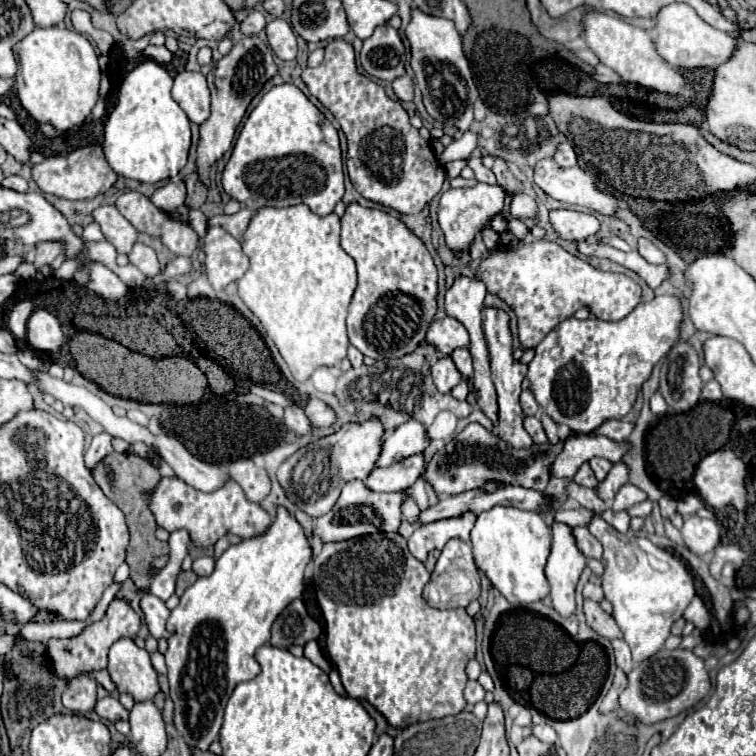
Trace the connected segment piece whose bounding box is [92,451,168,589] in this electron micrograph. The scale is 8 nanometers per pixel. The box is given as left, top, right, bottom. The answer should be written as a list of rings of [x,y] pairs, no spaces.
[[[112,451],[92,469],[92,477],[98,483],[98,487],[104,491],[104,495],[112,499],[112,503],[116,503],[118,509],[126,515],[126,523],[130,529],[130,545],[126,551],[126,563],[130,565],[130,577],[140,589],[148,589],[154,579],[154,573],[150,571],[150,563],[156,557],[162,557],[168,553],[168,543],[156,539],[156,521],[142,497],[142,491],[148,491],[156,485],[156,467],[148,459],[140,459],[132,453]]]

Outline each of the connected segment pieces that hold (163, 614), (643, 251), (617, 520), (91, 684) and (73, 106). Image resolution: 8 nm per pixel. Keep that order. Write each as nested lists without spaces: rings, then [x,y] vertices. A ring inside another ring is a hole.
[[[146,593],[146,595],[142,597],[142,601],[140,601],[140,607],[142,607],[144,619],[146,619],[146,623],[148,623],[150,635],[156,637],[156,639],[160,639],[160,637],[168,639],[168,637],[172,635],[172,633],[168,633],[168,629],[166,629],[166,621],[168,621],[168,617],[170,617],[170,611],[168,611],[168,607],[164,605],[164,601],[158,599],[158,597],[152,595],[152,593]]]
[[[640,237],[638,239],[638,253],[648,261],[648,263],[654,263],[654,265],[662,265],[666,263],[666,255],[648,239]]]
[[[606,511],[602,513],[602,517],[620,533],[628,533],[630,531],[630,515],[626,511],[620,511],[620,513],[614,513],[614,511]]]
[[[80,675],[80,679],[72,679],[66,685],[62,695],[62,705],[74,713],[90,713],[96,705],[96,681],[88,675]]]
[[[36,27],[14,47],[18,59],[16,89],[22,107],[38,121],[52,125],[58,133],[78,129],[100,99],[100,65],[90,41],[64,27]]]

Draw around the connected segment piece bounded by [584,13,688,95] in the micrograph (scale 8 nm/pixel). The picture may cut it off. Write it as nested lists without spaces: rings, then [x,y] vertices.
[[[588,13],[584,21],[586,21],[584,41],[598,55],[600,63],[618,71],[624,81],[654,89],[658,93],[668,93],[668,95],[684,95],[688,91],[688,81],[682,77],[682,71],[668,65],[658,55],[654,39],[648,31],[604,13]]]

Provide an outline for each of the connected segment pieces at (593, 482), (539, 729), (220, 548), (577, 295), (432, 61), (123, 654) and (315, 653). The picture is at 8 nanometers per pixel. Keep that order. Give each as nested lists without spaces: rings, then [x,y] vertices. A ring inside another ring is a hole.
[[[584,463],[584,465],[578,469],[578,473],[574,475],[574,481],[576,481],[578,485],[592,487],[592,489],[598,485],[598,479],[594,477],[594,473],[592,473],[592,469],[590,469],[590,465],[588,465],[588,463]]]
[[[534,725],[532,731],[540,741],[546,741],[546,743],[556,743],[558,741],[558,733],[550,725]]]
[[[224,535],[224,537],[220,537],[216,541],[216,545],[214,545],[214,559],[218,559],[232,543],[238,543],[238,541],[240,541],[240,537],[236,537],[236,535]]]
[[[546,239],[522,245],[516,253],[494,253],[480,265],[478,277],[486,283],[488,291],[502,297],[516,311],[522,349],[536,347],[552,327],[582,307],[588,307],[592,315],[602,321],[620,321],[642,297],[640,285],[630,277],[600,271]]]
[[[412,9],[412,21],[406,27],[406,37],[410,41],[412,51],[410,65],[416,73],[416,83],[422,91],[428,115],[444,127],[456,127],[460,131],[468,131],[474,121],[472,113],[474,103],[480,95],[472,79],[470,63],[462,51],[462,37],[458,35],[454,23]]]
[[[118,639],[110,647],[108,673],[120,693],[130,693],[134,701],[154,699],[158,693],[158,673],[146,649],[138,649],[132,639]]]
[[[308,641],[306,645],[304,645],[304,655],[314,663],[314,665],[318,665],[322,671],[330,671],[330,663],[328,663],[328,659],[324,657],[324,653],[320,651],[320,647],[318,647],[318,643],[316,641]]]

